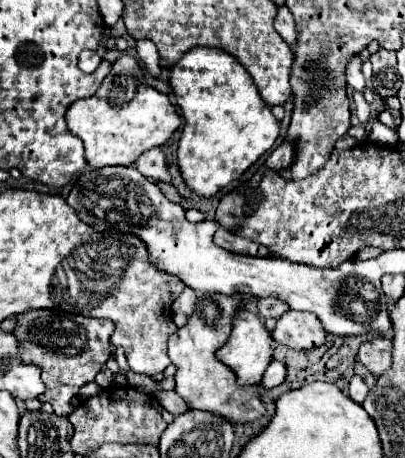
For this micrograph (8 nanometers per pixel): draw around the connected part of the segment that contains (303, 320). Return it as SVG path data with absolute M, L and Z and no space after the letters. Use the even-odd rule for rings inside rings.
M286 311L276 321L272 337L292 349L314 349L324 343L326 331L322 331L318 317L300 311Z

